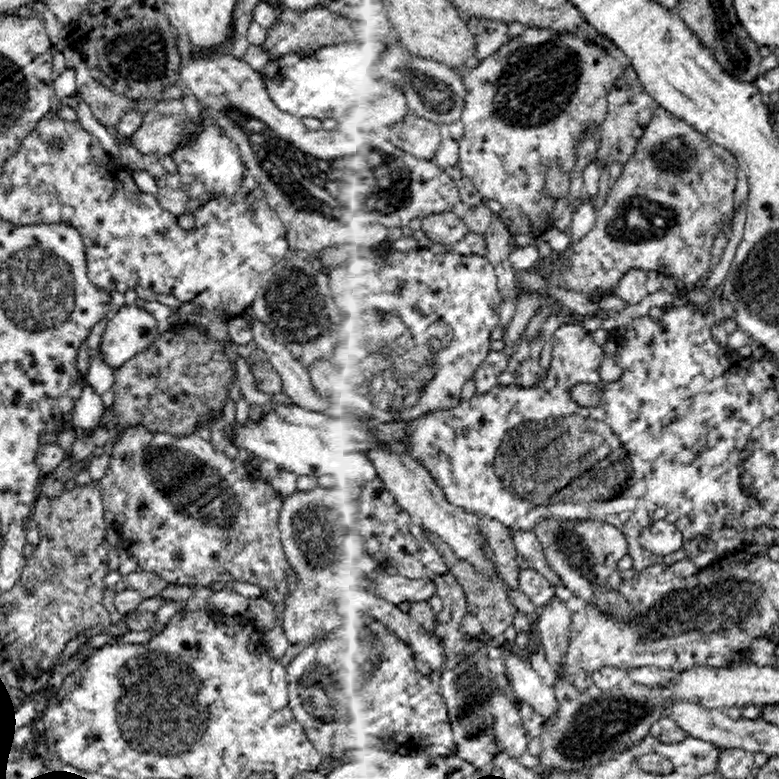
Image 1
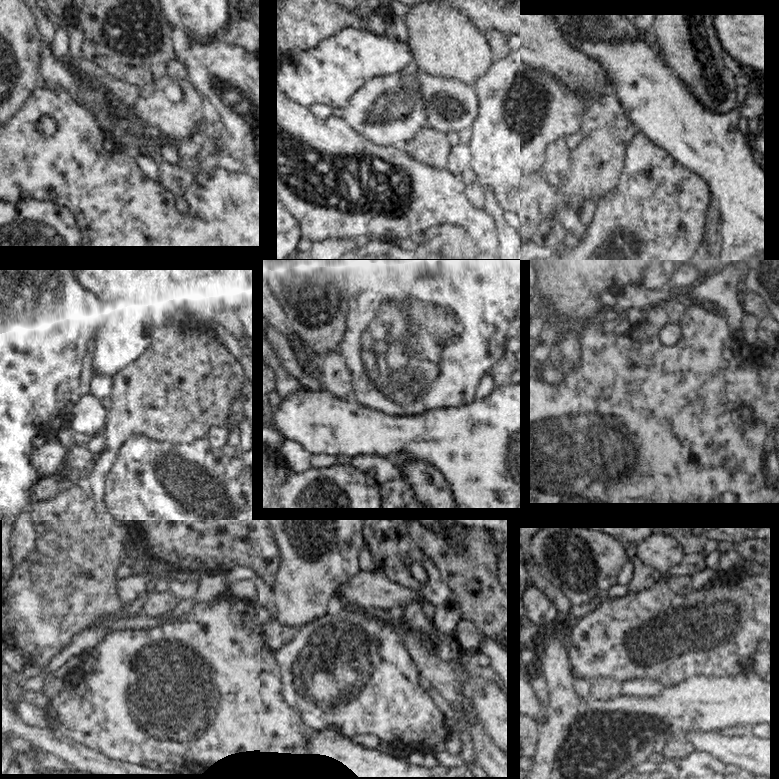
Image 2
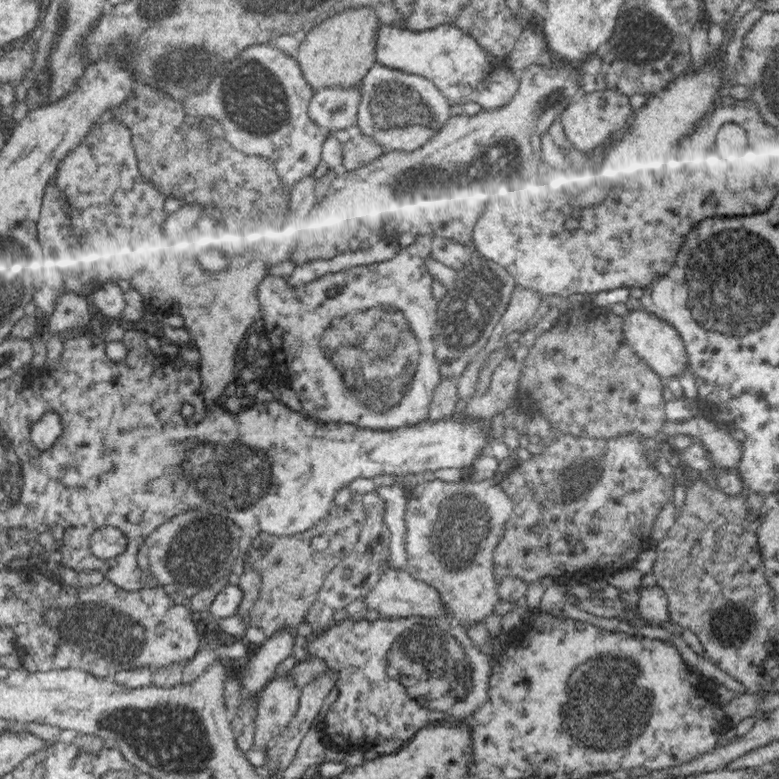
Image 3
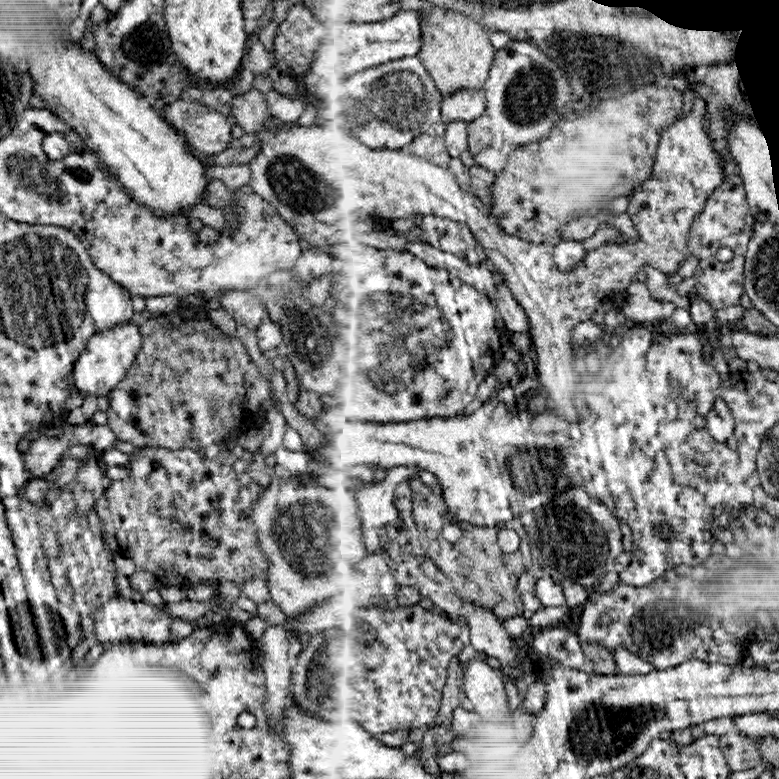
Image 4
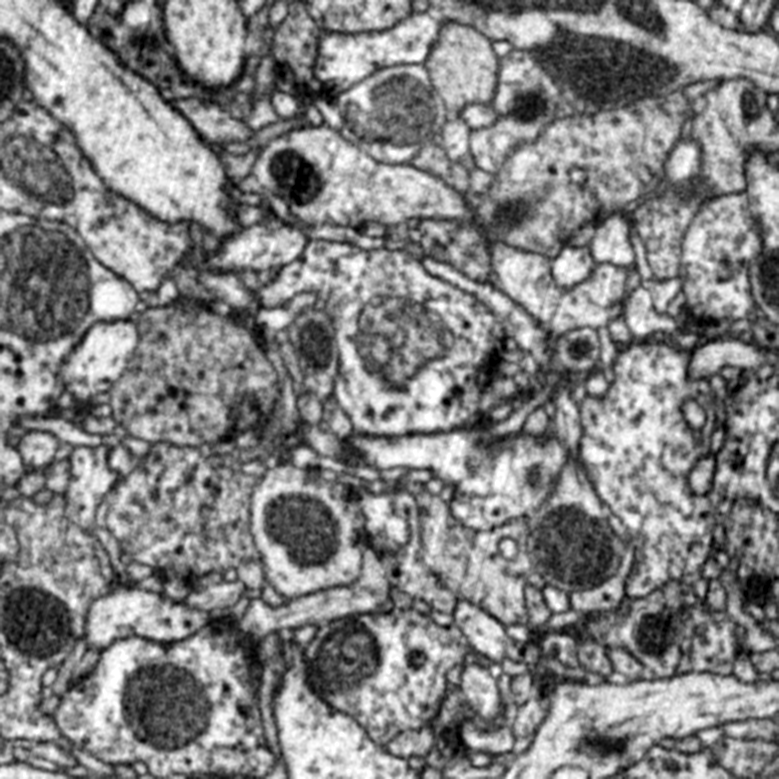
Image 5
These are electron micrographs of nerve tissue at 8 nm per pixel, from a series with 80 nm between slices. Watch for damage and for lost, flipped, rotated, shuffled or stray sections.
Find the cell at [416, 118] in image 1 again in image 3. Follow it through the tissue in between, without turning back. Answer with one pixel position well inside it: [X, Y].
[360, 151]

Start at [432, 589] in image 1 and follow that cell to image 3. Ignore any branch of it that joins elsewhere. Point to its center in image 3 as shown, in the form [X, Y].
[396, 595]

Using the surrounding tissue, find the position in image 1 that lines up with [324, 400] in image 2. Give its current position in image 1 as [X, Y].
[314, 422]

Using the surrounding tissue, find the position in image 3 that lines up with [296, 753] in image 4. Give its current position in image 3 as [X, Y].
[474, 746]

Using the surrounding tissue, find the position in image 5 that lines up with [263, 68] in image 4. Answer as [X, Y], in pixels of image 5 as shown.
[263, 60]

